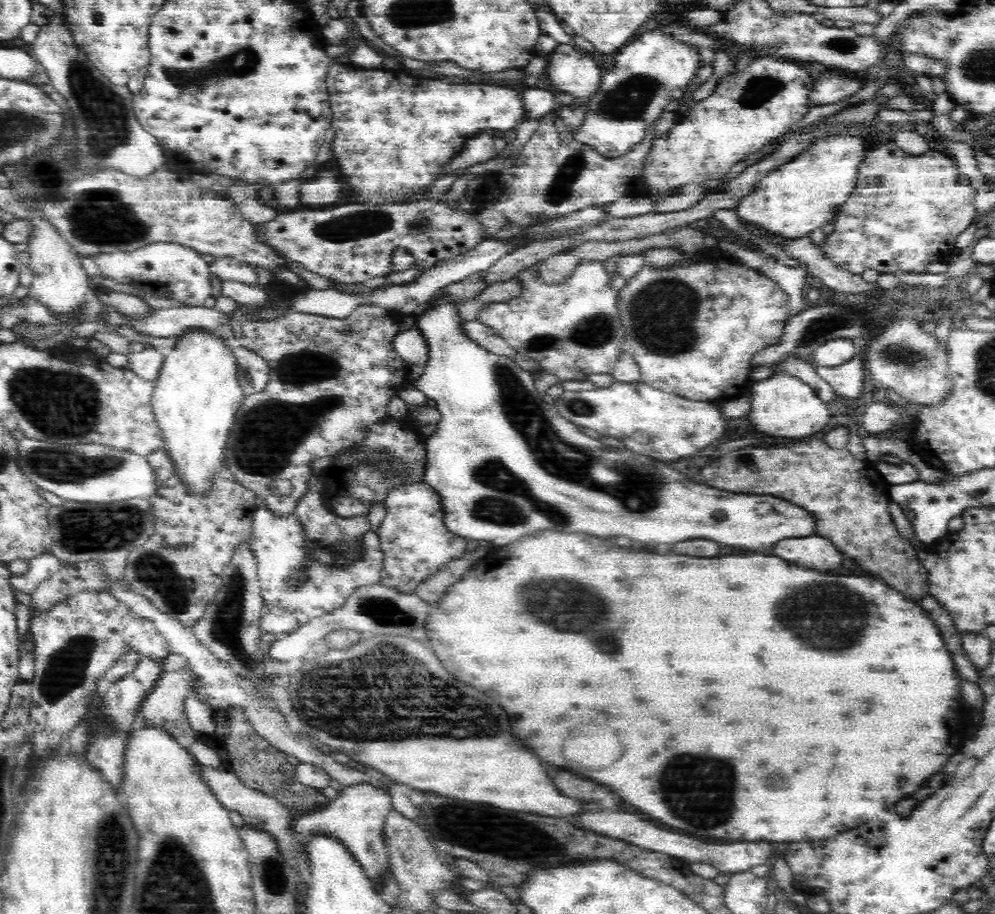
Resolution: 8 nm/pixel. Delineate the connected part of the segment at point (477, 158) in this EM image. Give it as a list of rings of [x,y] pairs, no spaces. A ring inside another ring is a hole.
[[[483,131],[480,135],[468,140],[461,154],[450,161],[450,164],[444,165],[442,174],[459,172],[464,168],[470,168],[470,166],[486,163],[498,157],[506,146],[508,144],[504,139],[492,137],[492,131]]]

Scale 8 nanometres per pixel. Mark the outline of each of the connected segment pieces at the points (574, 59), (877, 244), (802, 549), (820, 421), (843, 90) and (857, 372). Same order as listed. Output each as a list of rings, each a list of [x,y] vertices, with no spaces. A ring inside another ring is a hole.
[[[558,44],[556,49],[546,55],[547,70],[544,72],[550,77],[552,85],[560,89],[562,93],[567,93],[574,97],[582,98],[582,96],[592,96],[598,90],[603,76],[602,68],[596,65],[599,55],[595,54],[593,58],[580,54],[580,48],[571,46],[570,44]]]
[[[889,142],[874,147],[862,164],[850,196],[836,215],[836,228],[828,235],[824,253],[842,270],[852,275],[878,270],[880,276],[893,272],[924,272],[932,262],[946,262],[956,248],[956,236],[964,232],[975,217],[976,188],[958,170],[956,160],[946,153],[929,151],[922,156],[908,155]]]
[[[806,536],[798,540],[780,540],[772,554],[802,566],[816,570],[832,570],[842,564],[843,556],[830,540],[822,540],[820,536]]]
[[[782,372],[759,381],[749,381],[748,391],[752,391],[750,420],[768,436],[778,438],[804,438],[828,425],[828,406],[804,381],[796,375]]]
[[[830,70],[816,74],[812,92],[810,92],[809,106],[822,106],[822,104],[843,104],[846,98],[853,96],[864,88],[866,81],[855,74],[840,75]]]
[[[857,354],[844,364],[816,366],[815,369],[840,398],[854,398],[862,394],[866,368],[862,367],[862,359],[858,358]]]

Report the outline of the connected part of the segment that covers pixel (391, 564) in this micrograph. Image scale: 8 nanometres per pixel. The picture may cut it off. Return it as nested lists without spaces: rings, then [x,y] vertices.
[[[424,481],[422,484],[402,482],[402,484],[388,489],[383,504],[386,507],[386,515],[380,528],[374,530],[378,535],[379,546],[382,547],[384,555],[383,567],[379,572],[382,584],[396,588],[398,592],[415,592],[416,586],[420,582],[428,576],[438,574],[440,568],[444,568],[446,564],[464,554],[466,546],[468,546],[467,540],[451,534],[444,527],[439,495],[428,483]]]

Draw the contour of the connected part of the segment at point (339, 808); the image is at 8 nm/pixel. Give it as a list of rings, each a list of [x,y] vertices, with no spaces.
[[[356,783],[345,786],[339,791],[338,798],[331,800],[320,812],[313,812],[312,815],[309,812],[295,813],[293,828],[303,838],[310,838],[312,835],[329,836],[342,843],[373,884],[376,882],[376,874],[388,872],[390,866],[388,845],[380,830],[383,830],[386,817],[392,809],[392,796],[388,791],[376,785]]]

